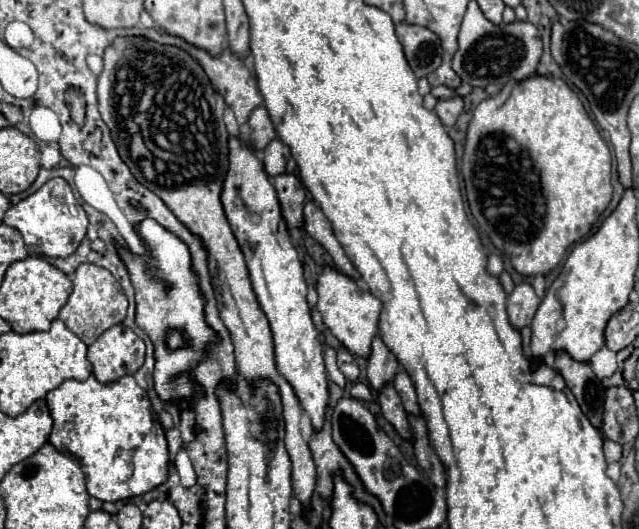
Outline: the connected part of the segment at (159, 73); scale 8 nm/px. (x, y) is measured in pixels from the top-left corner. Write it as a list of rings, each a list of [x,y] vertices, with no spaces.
[[[119,36],[103,54],[105,66],[99,76],[99,114],[111,130],[121,160],[133,176],[151,192],[155,192],[167,208],[201,238],[209,252],[209,274],[213,280],[219,316],[229,330],[235,346],[235,362],[247,382],[263,378],[279,386],[285,416],[285,448],[293,464],[293,494],[309,506],[315,488],[315,464],[307,442],[299,432],[301,404],[291,384],[275,366],[273,336],[269,320],[259,308],[253,294],[249,272],[241,248],[231,232],[221,206],[221,186],[227,172],[227,130],[223,124],[223,96],[213,88],[211,80],[197,60],[177,46],[159,44],[145,36]]]

